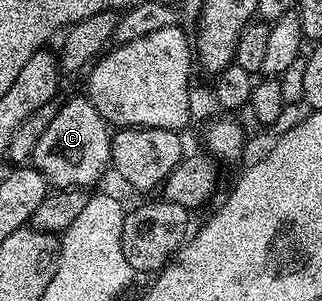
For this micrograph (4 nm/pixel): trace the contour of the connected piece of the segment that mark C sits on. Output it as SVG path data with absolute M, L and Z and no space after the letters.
M86 96L71 97L36 143L34 168L46 179L48 186L56 190L90 190L90 185L98 186L102 182L104 173L111 165L112 136L107 122Z

